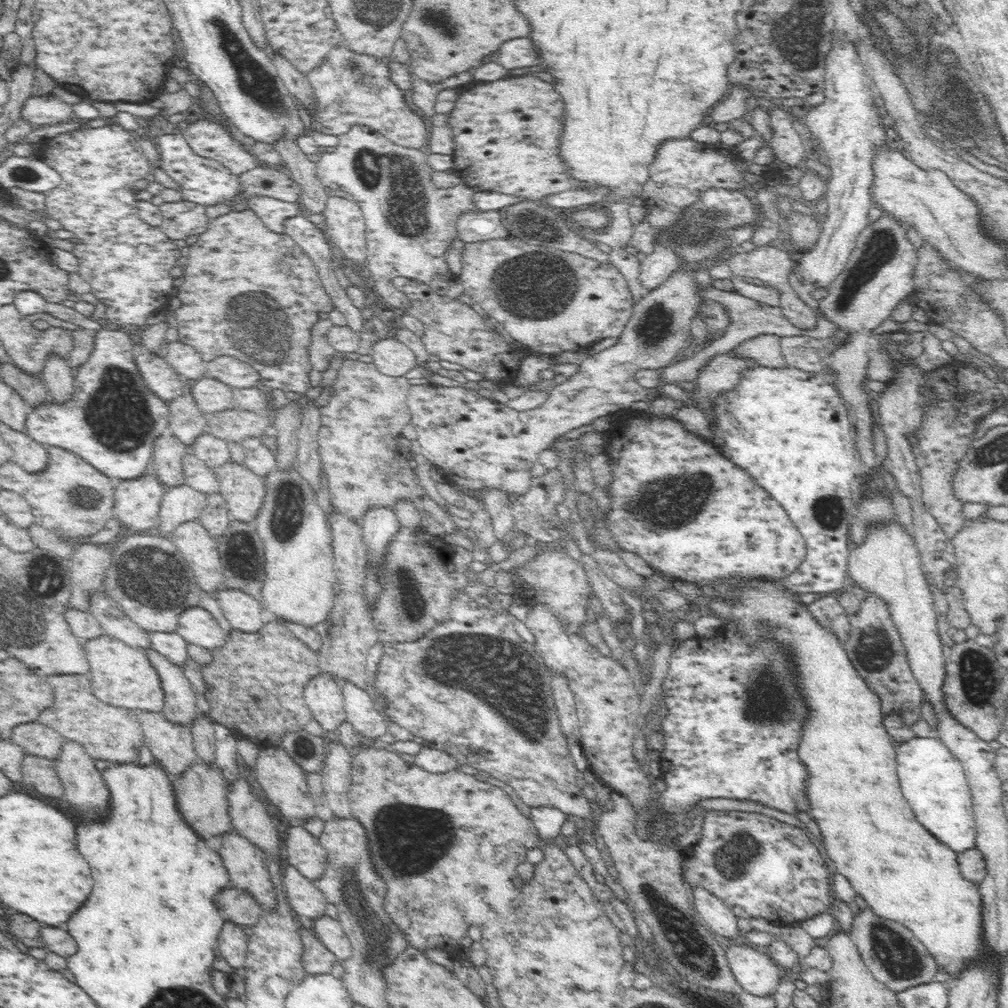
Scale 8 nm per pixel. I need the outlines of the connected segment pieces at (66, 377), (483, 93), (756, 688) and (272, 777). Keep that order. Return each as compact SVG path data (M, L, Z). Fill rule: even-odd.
M50 353L44 363L40 377L46 385L48 397L54 403L64 403L72 398L74 371L68 359Z
M508 74L492 82L474 81L459 91L460 98L448 114L447 123L455 140L452 154L454 170L466 185L476 191L499 192L526 201L542 201L559 192L579 188L581 182L569 174L565 162L559 157L559 141L563 133L563 102L551 83L533 75Z
M730 621L723 623L712 638L694 637L682 641L671 651L669 663L669 671L662 682L662 698L668 716L662 720L664 744L659 759L666 789L655 793L661 812L680 814L704 798L734 798L754 800L788 814L808 813L808 769L798 757L802 720L808 710L804 708L796 664L794 658L788 660L788 650L782 650L774 639L760 641L753 647L746 645L736 623Z
M270 747L259 750L255 764L255 771L260 788L266 794L266 798L279 810L280 818L286 818L288 822L300 823L306 819L314 818L314 797L310 794L309 782L306 772L282 749L282 747Z

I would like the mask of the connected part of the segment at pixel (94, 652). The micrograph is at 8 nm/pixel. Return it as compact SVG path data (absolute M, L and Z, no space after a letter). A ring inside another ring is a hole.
M102 633L99 637L81 640L90 665L92 692L96 698L108 705L136 711L162 711L164 693L162 682L146 651L140 647L132 647Z

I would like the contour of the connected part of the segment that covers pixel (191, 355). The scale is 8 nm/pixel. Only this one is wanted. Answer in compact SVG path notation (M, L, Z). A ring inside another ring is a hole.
M165 341L161 355L182 378L201 379L208 376L208 362L189 344Z

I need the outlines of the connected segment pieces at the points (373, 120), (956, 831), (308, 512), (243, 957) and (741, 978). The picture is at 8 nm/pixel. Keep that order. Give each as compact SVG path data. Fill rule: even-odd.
M344 44L333 46L331 53L327 55L320 67L304 74L314 89L314 104L309 111L310 116L312 116L311 127L324 134L338 137L348 131L352 125L364 125L366 128L383 134L395 145L425 150L429 133L426 131L424 120L406 105L402 89L390 80L388 64L387 60L378 59L378 57L356 54Z
M914 737L896 748L898 778L918 822L940 842L960 853L975 847L972 793L961 762L938 738Z
M294 468L286 472L274 470L266 476L266 482L266 498L254 522L254 528L264 545L264 580L272 584L262 586L259 596L261 606L277 616L278 622L290 620L304 626L316 626L326 620L332 606L337 607L334 591L337 580L330 546L332 530L328 524L328 514L324 514L328 506L324 506L324 498L316 498L316 494L306 490L302 476ZM270 592L274 592L274 600L268 600L272 598Z
M225 921L219 934L217 947L220 955L228 961L235 973L240 974L247 960L248 937L244 930L232 922Z
M741 941L726 945L726 959L738 984L756 996L773 995L786 972L759 948Z

